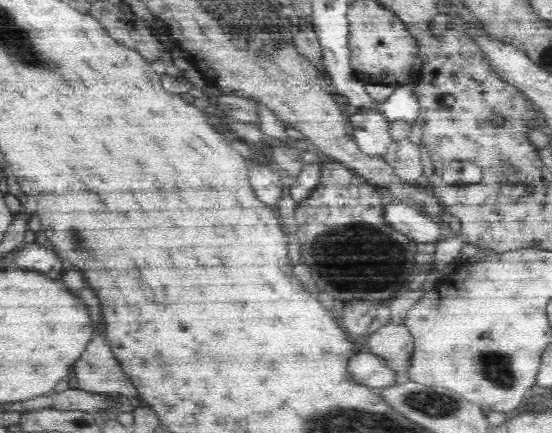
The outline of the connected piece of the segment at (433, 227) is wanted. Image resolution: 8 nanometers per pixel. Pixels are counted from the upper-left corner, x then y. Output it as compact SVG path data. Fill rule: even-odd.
M392 201L381 205L381 212L389 226L408 235L420 246L440 239L443 225L411 203Z

